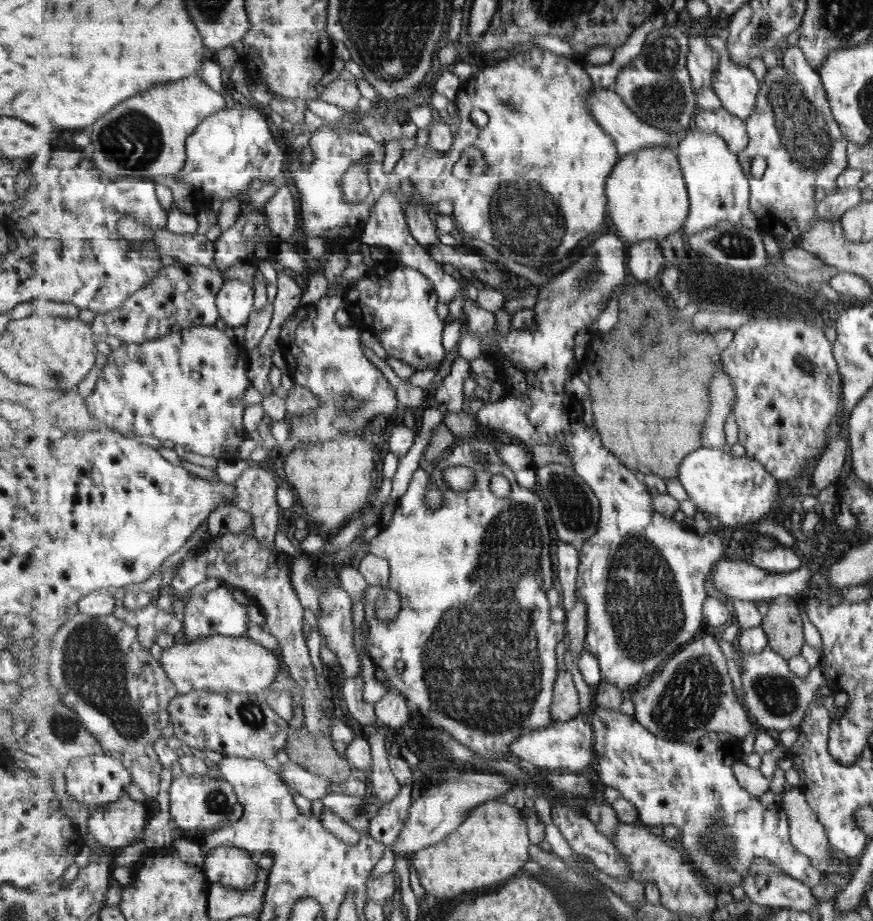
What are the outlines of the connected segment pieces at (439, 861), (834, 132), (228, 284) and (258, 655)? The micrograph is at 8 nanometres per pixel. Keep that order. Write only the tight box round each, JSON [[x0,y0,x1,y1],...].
[[411,801,531,898],[738,45,850,246],[216,279,255,327],[160,635,284,694]]

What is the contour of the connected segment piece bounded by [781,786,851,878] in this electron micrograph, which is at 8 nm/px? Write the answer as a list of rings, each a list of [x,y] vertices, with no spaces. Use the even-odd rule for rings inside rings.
[[[799,786],[788,788],[781,799],[782,808],[786,811],[789,827],[790,827],[790,840],[796,850],[807,856],[813,862],[813,866],[817,866],[816,870],[823,874],[838,873],[841,876],[851,877],[851,866],[841,858],[832,858],[830,854],[830,841],[826,834],[826,829],[823,824],[818,820],[818,815],[813,808],[809,805],[808,799],[805,794],[801,792]]]

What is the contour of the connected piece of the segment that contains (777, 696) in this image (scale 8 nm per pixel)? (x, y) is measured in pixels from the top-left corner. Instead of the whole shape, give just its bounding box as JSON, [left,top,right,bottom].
[741,647,825,730]

